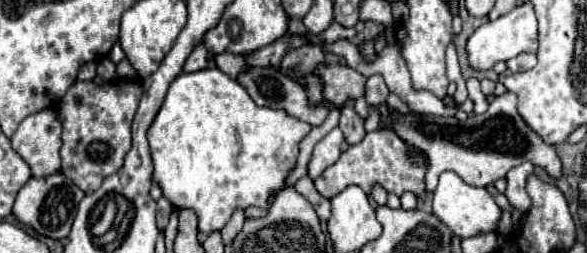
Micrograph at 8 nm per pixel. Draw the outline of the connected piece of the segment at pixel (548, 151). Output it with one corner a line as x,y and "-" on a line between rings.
504,93
490,103
488,111
482,115
470,115
466,121
458,121
456,117
434,117
434,115
400,115
398,123
394,123
394,133
398,133
406,143
416,145
424,153
428,153
430,167
424,177
426,191
434,191
440,173
454,171
464,183
474,187
488,187
496,179
506,177
506,173
518,163
532,161
534,165
544,167
552,177
560,177
562,167
560,159
552,145
544,143
518,115
516,111
516,95

